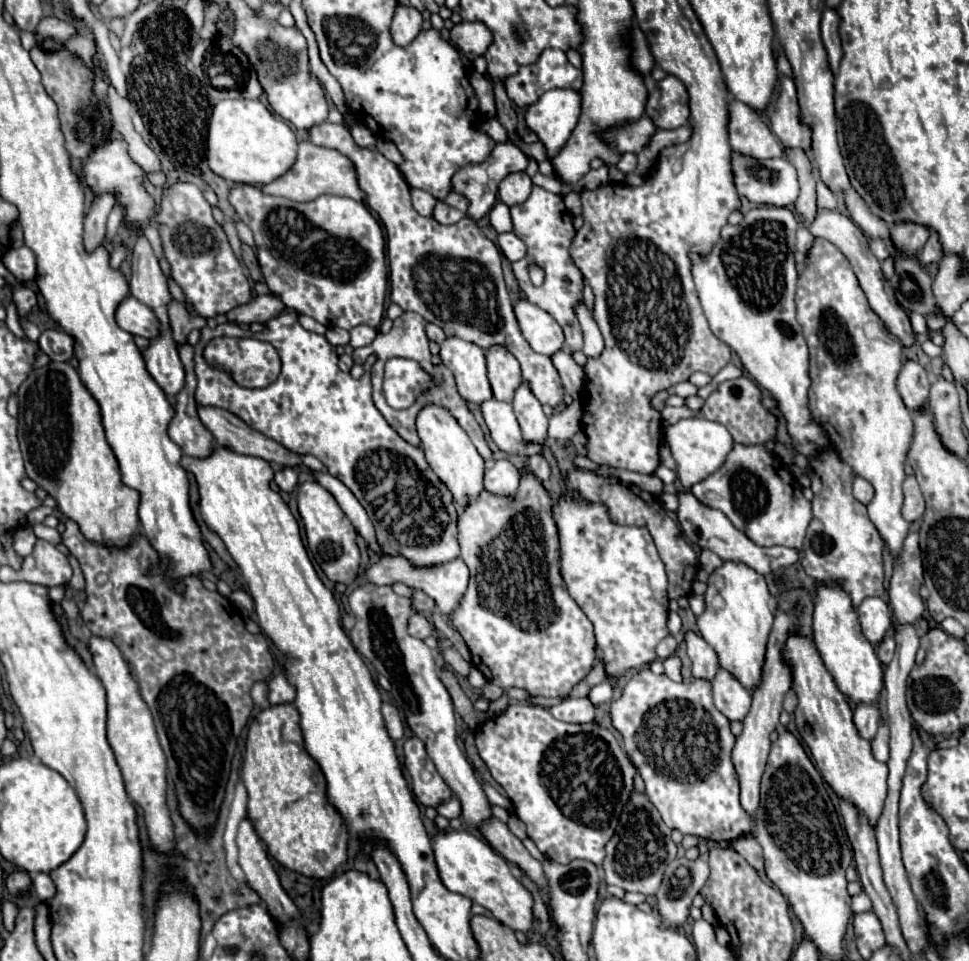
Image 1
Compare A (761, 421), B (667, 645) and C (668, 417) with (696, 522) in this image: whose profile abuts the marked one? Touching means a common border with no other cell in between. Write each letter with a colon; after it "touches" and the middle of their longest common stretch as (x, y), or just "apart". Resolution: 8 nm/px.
A: apart
B: apart
C: apart

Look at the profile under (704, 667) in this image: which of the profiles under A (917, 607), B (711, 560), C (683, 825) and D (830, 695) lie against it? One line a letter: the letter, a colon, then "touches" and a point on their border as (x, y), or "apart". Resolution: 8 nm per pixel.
A: apart
B: apart
C: touches (703, 678)
D: apart

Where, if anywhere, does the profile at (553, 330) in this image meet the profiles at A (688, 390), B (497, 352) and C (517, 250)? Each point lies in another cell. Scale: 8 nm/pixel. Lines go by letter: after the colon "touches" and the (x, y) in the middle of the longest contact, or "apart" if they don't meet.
A: apart
B: apart
C: apart

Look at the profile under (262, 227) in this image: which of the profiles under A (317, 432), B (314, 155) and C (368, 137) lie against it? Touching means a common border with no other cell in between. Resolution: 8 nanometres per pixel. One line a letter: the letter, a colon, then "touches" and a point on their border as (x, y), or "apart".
A: touches (293, 310)
B: touches (309, 200)
C: apart

